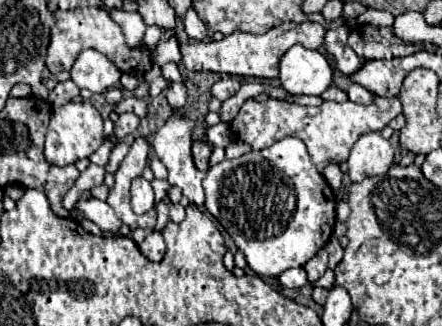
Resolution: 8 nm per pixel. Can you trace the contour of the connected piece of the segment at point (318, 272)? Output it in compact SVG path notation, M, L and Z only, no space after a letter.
M319 249L319 253L311 261L307 261L305 271L307 271L309 283L315 283L327 271L327 251L325 249Z

